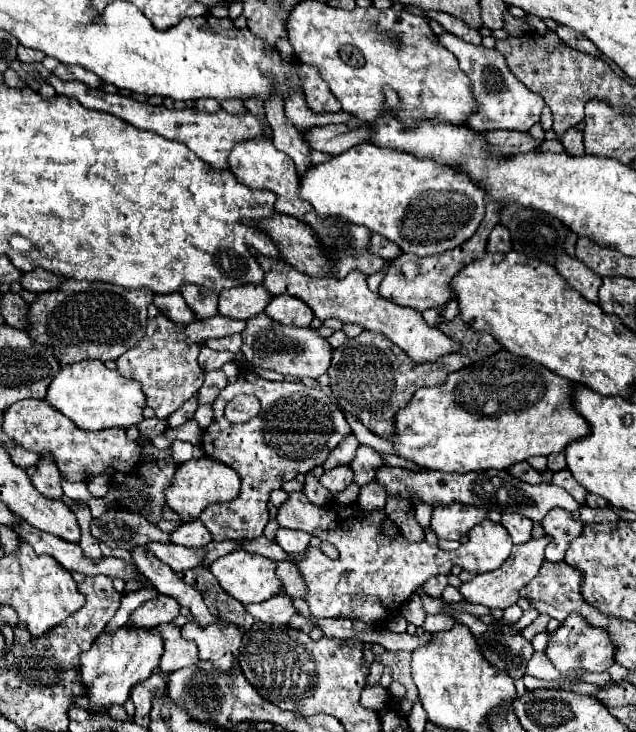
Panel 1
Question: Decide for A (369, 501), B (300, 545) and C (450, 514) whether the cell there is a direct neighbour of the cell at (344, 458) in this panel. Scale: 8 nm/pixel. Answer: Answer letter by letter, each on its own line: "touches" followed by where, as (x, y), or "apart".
A: apart
B: apart
C: apart

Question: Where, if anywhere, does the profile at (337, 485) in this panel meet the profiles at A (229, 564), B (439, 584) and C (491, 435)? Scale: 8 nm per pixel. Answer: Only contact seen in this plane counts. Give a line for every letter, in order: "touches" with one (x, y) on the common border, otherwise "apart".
A: apart
B: apart
C: apart

